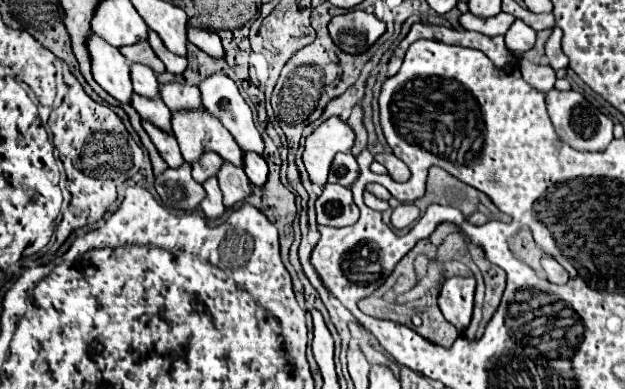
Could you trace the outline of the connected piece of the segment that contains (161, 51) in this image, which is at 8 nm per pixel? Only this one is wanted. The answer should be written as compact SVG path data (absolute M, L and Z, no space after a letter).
M152 30L148 32L148 44L152 46L154 54L164 62L164 66L166 66L168 72L172 72L172 74L182 74L182 72L186 70L186 58L180 58L180 56L176 56L176 54L172 54L172 52L162 44L160 36L158 36L156 32L152 32Z

